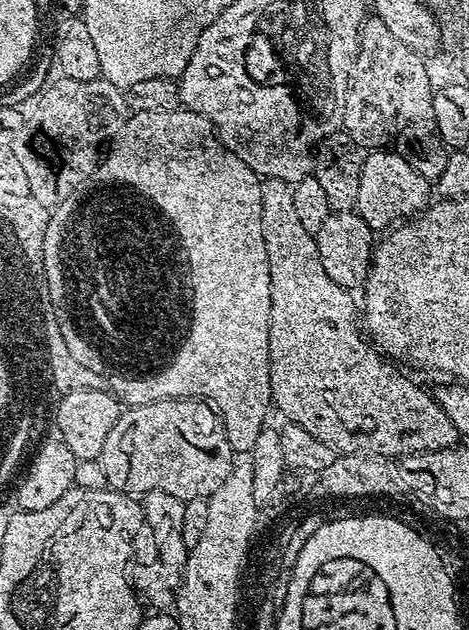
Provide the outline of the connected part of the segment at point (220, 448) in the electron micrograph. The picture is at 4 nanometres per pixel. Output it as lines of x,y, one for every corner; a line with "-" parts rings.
171,399
123,408
116,419
116,427
112,427
108,439
104,439
100,460
108,474
108,486
115,493
145,495
165,491
167,495
176,495
176,499
187,502
201,497
209,499
216,487
228,479
236,464
236,454
232,443
228,443
228,431
222,418
213,405
201,399

